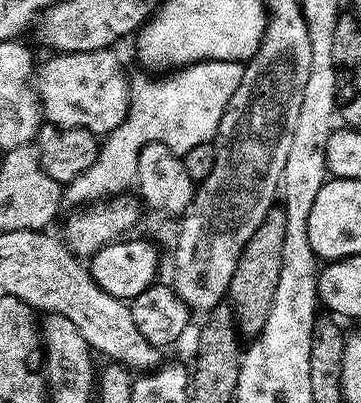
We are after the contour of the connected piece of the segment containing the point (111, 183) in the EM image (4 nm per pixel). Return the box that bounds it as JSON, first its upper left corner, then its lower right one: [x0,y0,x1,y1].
[63,61,242,208]

